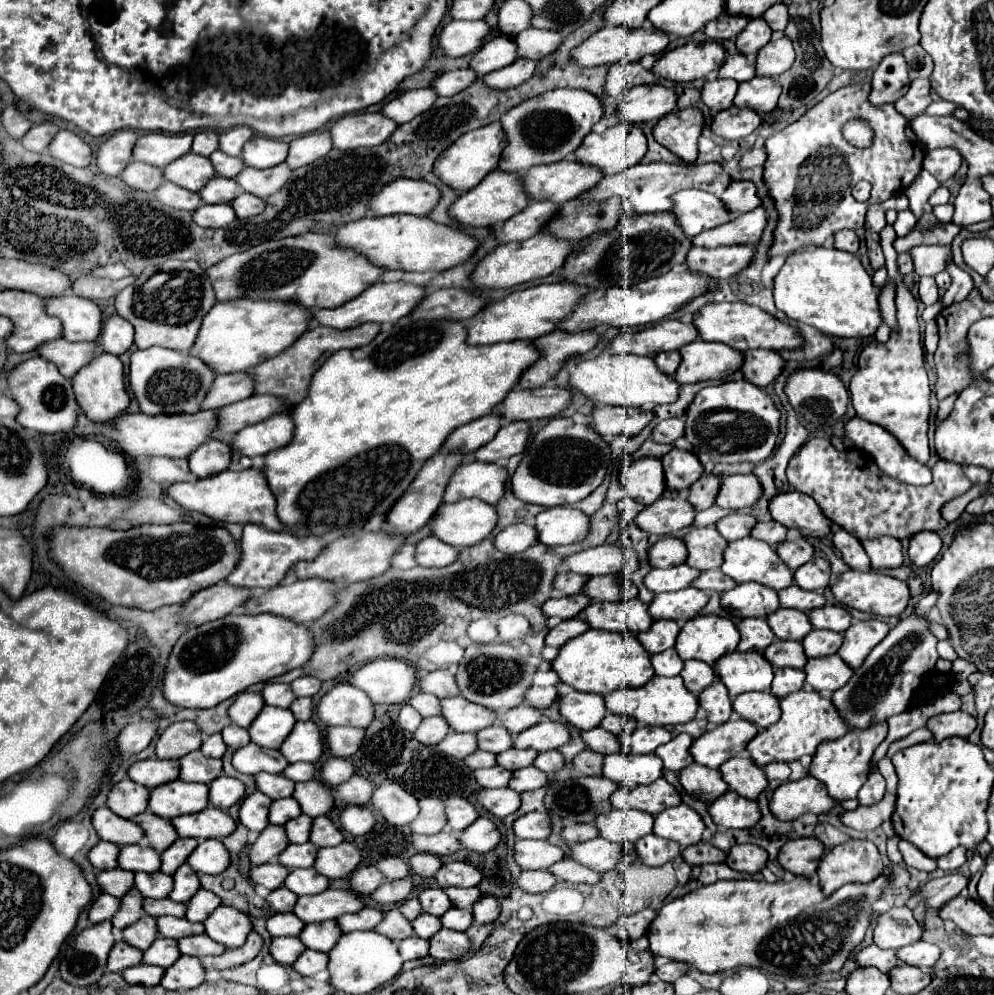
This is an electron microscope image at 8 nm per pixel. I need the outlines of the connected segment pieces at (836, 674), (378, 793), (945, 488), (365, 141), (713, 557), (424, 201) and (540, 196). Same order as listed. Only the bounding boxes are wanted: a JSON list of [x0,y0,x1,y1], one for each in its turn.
[[805,654,853,692],[371,782,419,826],[787,438,973,540],[331,112,397,150],[685,526,727,570],[371,180,441,216],[521,160,603,204]]

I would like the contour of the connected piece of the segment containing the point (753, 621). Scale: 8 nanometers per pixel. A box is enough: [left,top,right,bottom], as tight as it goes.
[737,618,775,650]

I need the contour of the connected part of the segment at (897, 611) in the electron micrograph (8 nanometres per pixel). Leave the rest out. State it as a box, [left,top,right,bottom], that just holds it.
[831,570,911,616]

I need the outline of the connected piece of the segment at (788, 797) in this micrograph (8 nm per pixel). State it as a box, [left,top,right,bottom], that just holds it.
[771,776,839,820]

